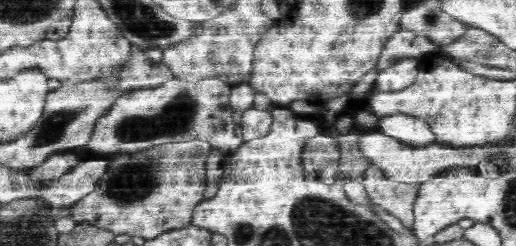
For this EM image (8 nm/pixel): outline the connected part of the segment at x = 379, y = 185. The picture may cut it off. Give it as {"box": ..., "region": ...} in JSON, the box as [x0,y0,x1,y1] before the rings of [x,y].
{"box":[362,163,424,230],"region":[[[370,163],[364,172],[362,184],[368,189],[368,195],[386,208],[400,224],[410,230],[415,219],[416,198],[424,182],[398,182],[387,175],[376,163]]]}

